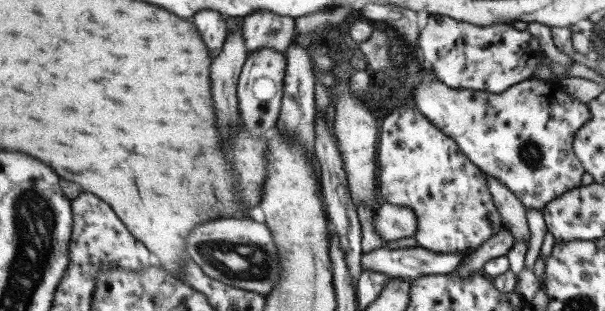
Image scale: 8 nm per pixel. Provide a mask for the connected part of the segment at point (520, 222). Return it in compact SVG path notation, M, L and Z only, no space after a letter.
M488 176L487 185L503 220L503 225L510 228L515 242L518 242L518 240L528 242L530 240L530 230L526 221L527 208L514 196L514 192L506 188L504 184L500 184L498 179Z

